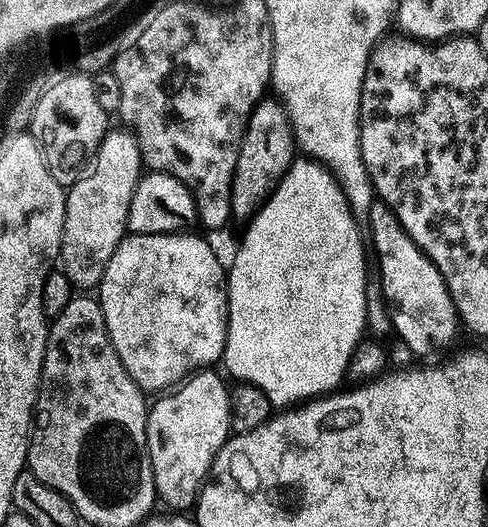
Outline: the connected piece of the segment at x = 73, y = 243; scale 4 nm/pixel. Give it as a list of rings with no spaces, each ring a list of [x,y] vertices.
[[[131,130],[127,131],[108,131],[86,165],[85,171],[74,184],[66,189],[67,205],[63,223],[61,268],[70,278],[72,285],[79,290],[91,290],[98,285],[99,279],[105,274],[105,266],[109,266],[109,258],[113,258],[113,250],[117,250],[117,246],[129,232],[127,226],[129,204],[133,202],[135,187],[139,185],[139,177],[145,165],[136,133]]]

